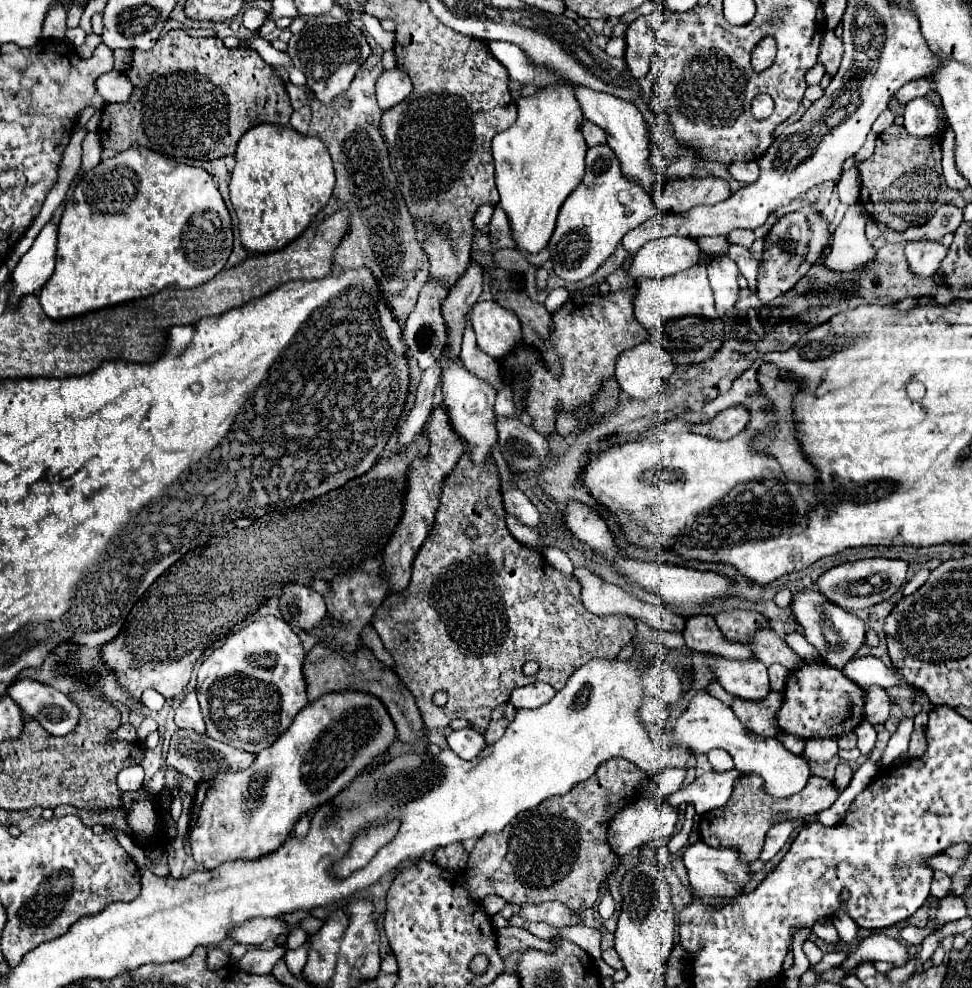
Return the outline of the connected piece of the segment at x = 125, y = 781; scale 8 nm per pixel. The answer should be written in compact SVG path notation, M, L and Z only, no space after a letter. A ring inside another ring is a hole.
M129 766L119 772L117 784L123 792L137 792L137 790L143 790L143 778L145 778L145 772L141 766Z

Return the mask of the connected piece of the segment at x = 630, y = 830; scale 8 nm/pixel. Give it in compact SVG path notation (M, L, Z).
M653 796L653 798L639 798L631 804L627 804L611 822L607 840L609 846L617 856L629 854L633 848L643 846L649 840L655 838L671 838L675 834L675 826L679 820L679 806L673 806L669 802L669 796Z

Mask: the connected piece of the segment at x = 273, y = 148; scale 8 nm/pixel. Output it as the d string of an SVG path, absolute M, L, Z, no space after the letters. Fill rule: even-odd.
M261 124L251 128L239 140L235 160L237 164L231 172L229 196L239 218L241 244L249 252L275 252L301 236L301 232L311 224L317 212L325 208L335 186L335 172L325 144L315 136L303 136L287 126Z

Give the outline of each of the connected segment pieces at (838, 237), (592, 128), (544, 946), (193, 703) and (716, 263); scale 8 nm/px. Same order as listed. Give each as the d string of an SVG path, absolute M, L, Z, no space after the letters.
M851 204L831 236L831 252L823 258L825 268L833 272L861 272L875 260L875 248L865 236L865 222L865 208Z
M585 122L583 124L583 136L585 136L585 142L589 146L599 146L599 144L605 144L605 138L607 134L603 130L599 130L593 122Z
M509 926L503 930L495 930L495 932L497 932L497 950L501 958L507 958L513 952L519 952L525 948L535 948L535 950L545 950L545 952L553 950L553 942L541 940L523 928Z
M189 690L185 700L181 702L181 706L175 710L175 724L179 728L191 728L195 732L205 734L205 722L203 722L203 716L201 716L201 710L199 710L195 690Z
M717 256L707 266L711 290L715 294L715 308L717 312L733 310L735 300L739 298L739 286L737 286L737 264L729 256Z

